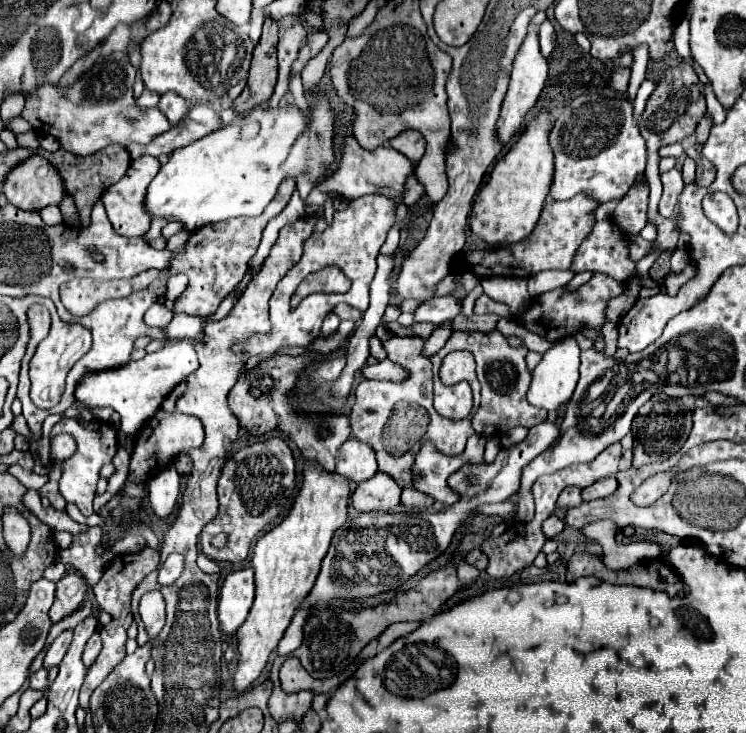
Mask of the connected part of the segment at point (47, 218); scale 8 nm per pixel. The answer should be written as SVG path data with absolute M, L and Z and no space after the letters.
M47 205L47 209L41 209L39 211L41 213L41 217L43 217L43 221L47 223L47 225L55 225L55 223L63 223L63 217L61 217L61 211L59 211L59 207L55 205Z

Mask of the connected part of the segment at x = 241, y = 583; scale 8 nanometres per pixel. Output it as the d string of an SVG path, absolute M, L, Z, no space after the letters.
M243 567L239 571L233 571L225 577L221 589L219 589L219 621L221 631L227 635L233 635L241 623L245 621L255 595L255 579L253 569Z

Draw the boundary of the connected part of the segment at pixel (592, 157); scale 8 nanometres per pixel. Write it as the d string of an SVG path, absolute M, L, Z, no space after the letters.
M599 91L575 97L557 117L549 143L555 153L551 199L571 199L577 193L587 193L599 203L621 199L645 169L647 147L633 119L633 105L625 97L607 97Z

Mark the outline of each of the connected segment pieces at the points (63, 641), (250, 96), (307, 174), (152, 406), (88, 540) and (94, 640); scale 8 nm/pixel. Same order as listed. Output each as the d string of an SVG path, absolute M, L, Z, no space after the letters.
M69 629L69 631L63 631L63 633L53 641L53 645L49 647L49 651L45 653L45 667L47 667L47 669L53 667L53 665L59 665L59 663L61 663L63 655L65 655L67 649L69 649L71 637L73 637L73 631Z
M267 17L263 23L263 35L253 51L249 83L231 105L235 113L247 113L253 107L263 105L265 101L271 99L277 79L277 51L275 51L277 35L279 35L279 23Z
M315 91L313 107L303 113L297 105L287 107L257 107L251 113L235 119L233 123L209 133L207 137L193 141L187 147L175 149L165 165L161 165L155 181L151 181L145 205L153 217L169 219L171 215L187 223L189 231L195 231L207 223L217 223L231 217L259 217L265 205L275 197L281 181L295 177L299 183L299 195L305 199L319 183L319 177L327 177L335 167L335 149L333 139L337 131L335 111L329 105L329 99Z
M169 341L163 349L149 353L139 361L129 361L119 369L105 369L103 373L87 373L87 377L81 377L73 393L75 407L79 403L89 413L111 407L121 415L121 431L125 435L135 435L141 425L145 425L145 421L159 411L167 393L171 393L171 389L175 389L175 385L179 385L197 367L199 363L191 341Z
M89 527L87 531L73 535L73 543L67 549L59 551L59 557L57 557L57 561L63 561L65 565L75 567L85 577L89 587L93 587L99 581L107 563L113 559L113 553L105 553L103 557L97 557L95 553L101 533L103 533L101 527Z
M93 633L91 639L85 645L85 651L83 651L83 663L85 663L85 667L89 667L97 659L97 655L101 653L101 647L103 647L103 643L101 643L99 633Z

